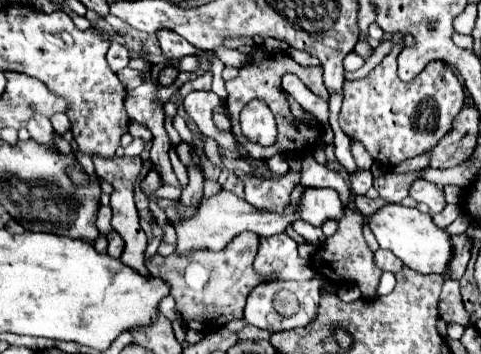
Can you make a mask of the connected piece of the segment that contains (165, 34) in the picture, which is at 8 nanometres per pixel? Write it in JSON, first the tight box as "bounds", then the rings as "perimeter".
{"bounds":[157,31,215,59],"perimeter":[[[157,31],[157,37],[159,37],[159,45],[163,49],[163,55],[167,59],[179,59],[179,57],[185,57],[185,55],[193,55],[195,53],[201,53],[205,58],[215,56],[213,51],[201,51],[200,49],[191,47],[189,41],[181,39],[173,31]]]}

